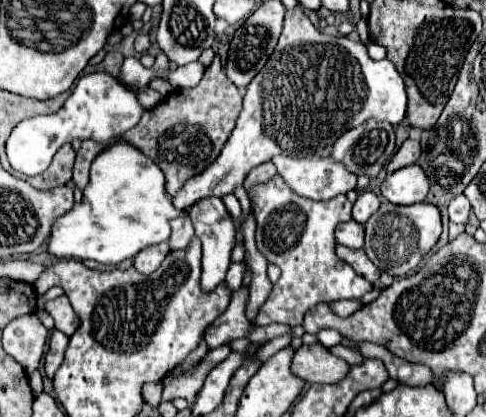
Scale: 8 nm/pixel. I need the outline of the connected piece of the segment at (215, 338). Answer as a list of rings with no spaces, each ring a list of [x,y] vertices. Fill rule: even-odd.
[[[243,285],[241,289],[237,289],[231,297],[229,309],[217,317],[217,321],[213,325],[209,325],[209,331],[205,331],[205,341],[209,345],[209,349],[215,349],[227,341],[239,339],[239,337],[247,337],[253,343],[267,342],[273,338],[283,336],[292,331],[292,337],[302,337],[305,330],[302,325],[290,327],[284,324],[273,323],[261,329],[252,326],[245,315],[246,302],[249,296],[249,287]]]

